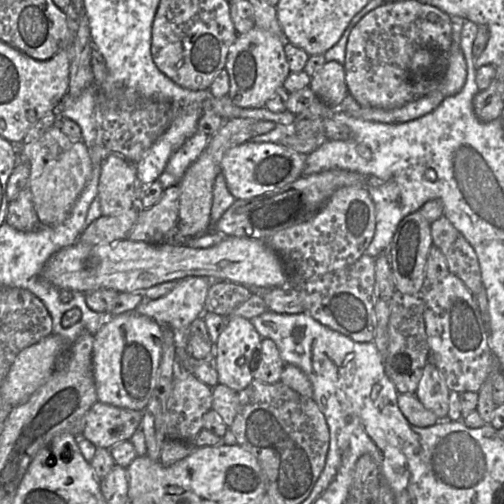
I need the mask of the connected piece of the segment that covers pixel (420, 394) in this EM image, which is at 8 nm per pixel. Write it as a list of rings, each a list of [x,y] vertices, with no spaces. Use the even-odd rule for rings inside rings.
[[[427,362],[415,395],[427,410],[436,415],[439,421],[448,420],[449,393],[450,390],[437,367],[433,362]]]

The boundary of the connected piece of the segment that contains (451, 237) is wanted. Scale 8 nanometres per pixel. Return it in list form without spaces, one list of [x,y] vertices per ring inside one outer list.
[[[444,215],[430,223],[430,229],[432,245],[445,256],[449,272],[461,279],[472,295],[477,295],[483,283],[472,246]]]

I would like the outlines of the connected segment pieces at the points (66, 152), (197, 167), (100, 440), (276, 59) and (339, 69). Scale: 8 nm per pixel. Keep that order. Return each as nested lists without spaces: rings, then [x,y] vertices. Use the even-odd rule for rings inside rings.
[[[56,123],[36,141],[29,145],[22,145],[19,159],[24,159],[29,165],[28,188],[31,191],[34,208],[41,225],[57,226],[64,222],[92,174],[92,163],[84,142],[70,139]]]
[[[233,118],[227,120],[219,131],[212,135],[199,157],[187,168],[179,181],[179,216],[178,231],[185,238],[196,238],[210,230],[210,213],[213,198],[213,185],[216,176],[221,172],[221,161],[225,153],[253,136],[256,120],[250,118]]]
[[[97,401],[86,413],[81,437],[97,448],[110,449],[120,442],[130,440],[134,432],[140,429],[142,419],[143,411]]]
[[[254,27],[245,34],[238,34],[230,46],[224,69],[229,75],[227,96],[241,108],[264,107],[275,91],[283,86],[291,73],[284,52],[285,40],[282,36]]]
[[[337,61],[326,62],[311,77],[310,88],[327,106],[336,108],[348,93],[344,65]]]

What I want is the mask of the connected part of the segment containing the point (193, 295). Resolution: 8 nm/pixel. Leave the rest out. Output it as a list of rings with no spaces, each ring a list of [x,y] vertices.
[[[201,276],[185,277],[178,280],[167,295],[144,300],[135,312],[152,318],[160,326],[171,328],[177,348],[177,338],[185,335],[190,324],[205,312],[205,299],[211,282]]]

